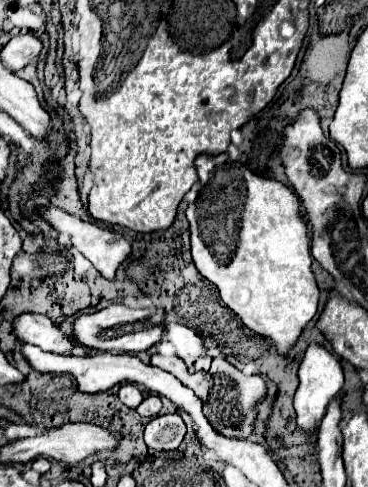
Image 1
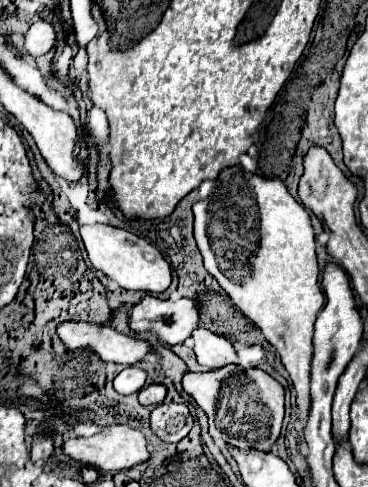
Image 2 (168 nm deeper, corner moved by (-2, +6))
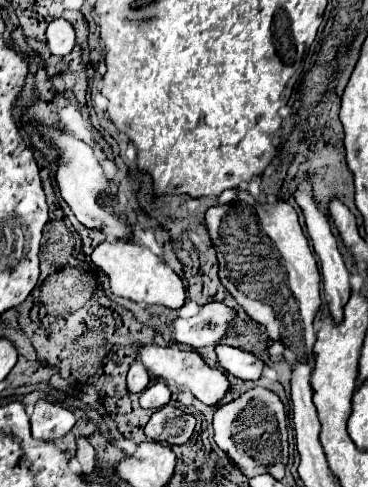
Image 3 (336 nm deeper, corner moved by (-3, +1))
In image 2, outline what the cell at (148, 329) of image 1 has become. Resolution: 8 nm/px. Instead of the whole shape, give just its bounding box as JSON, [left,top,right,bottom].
[129,295,199,345]

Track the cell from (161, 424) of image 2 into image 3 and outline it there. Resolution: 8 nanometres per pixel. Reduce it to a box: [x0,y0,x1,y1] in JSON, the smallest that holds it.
[144,404,196,446]

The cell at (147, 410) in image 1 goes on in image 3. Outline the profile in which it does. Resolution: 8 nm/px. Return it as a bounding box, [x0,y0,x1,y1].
[140,382,170,410]

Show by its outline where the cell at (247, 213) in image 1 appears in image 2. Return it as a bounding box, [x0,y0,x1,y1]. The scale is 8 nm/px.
[193,165,325,435]

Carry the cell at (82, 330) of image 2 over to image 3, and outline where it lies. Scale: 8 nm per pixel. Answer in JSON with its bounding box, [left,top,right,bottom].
[136,344,228,406]

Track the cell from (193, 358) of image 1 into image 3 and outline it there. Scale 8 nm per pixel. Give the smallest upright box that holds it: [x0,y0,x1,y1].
[216,344,262,380]

